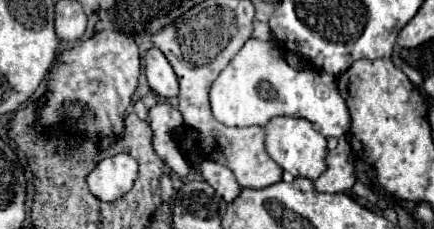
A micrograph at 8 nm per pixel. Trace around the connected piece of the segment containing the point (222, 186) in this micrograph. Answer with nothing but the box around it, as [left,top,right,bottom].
[201,159,241,203]

